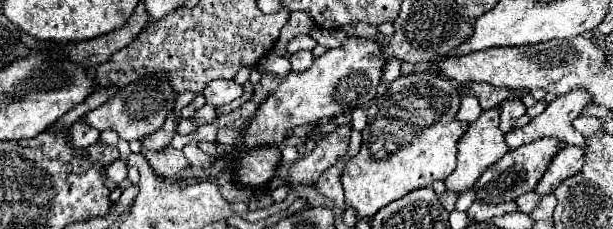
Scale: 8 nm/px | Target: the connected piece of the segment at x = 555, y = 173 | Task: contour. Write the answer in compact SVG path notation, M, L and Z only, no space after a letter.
M565 144L551 161L551 167L547 167L547 171L541 177L535 191L539 195L555 191L555 187L561 181L579 173L581 167L583 167L583 149L575 147L575 145Z

